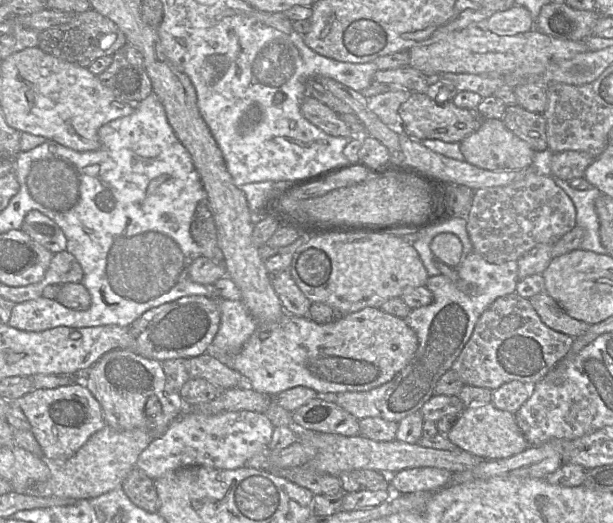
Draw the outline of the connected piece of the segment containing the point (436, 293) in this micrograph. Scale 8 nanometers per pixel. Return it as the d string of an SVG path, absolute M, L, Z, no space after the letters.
M472 251L456 268L460 277L457 282L453 283L442 274L429 277L425 286L432 292L433 302L412 309L404 319L418 338L417 350L407 366L389 382L369 391L331 393L337 397L336 403L359 421L379 417L399 423L419 411L434 395L439 379L451 369L463 351L484 311L498 298L516 291L517 260L493 264Z

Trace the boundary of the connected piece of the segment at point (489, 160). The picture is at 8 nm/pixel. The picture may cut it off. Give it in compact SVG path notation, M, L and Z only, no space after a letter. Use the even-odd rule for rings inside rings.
M485 119L476 132L465 137L459 144L466 162L491 171L512 171L530 168L535 154L525 141L505 127L502 119Z

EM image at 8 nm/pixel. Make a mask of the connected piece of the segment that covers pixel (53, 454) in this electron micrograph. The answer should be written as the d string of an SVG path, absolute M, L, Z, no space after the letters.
M83 382L51 389L33 389L16 400L31 424L31 432L49 463L61 463L73 456L97 431L105 427L103 410Z

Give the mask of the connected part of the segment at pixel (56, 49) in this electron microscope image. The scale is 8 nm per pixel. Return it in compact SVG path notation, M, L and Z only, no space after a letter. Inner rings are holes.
M94 9L77 14L71 21L41 31L38 45L44 52L87 68L95 59L113 55L127 44L125 34L109 18Z

